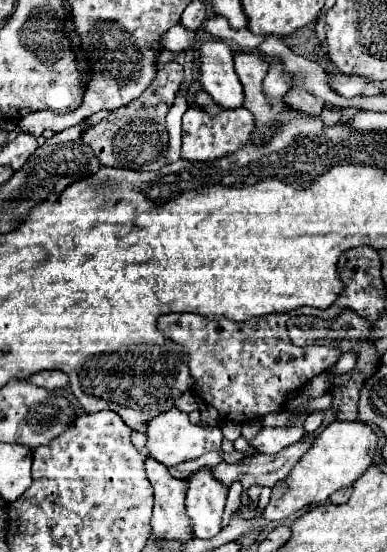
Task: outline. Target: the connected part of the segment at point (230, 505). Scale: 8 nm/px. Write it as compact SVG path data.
M235 482L229 487L227 502L225 510L222 517L221 528L228 526L233 513L242 506L241 494L243 492L243 487L241 483Z

